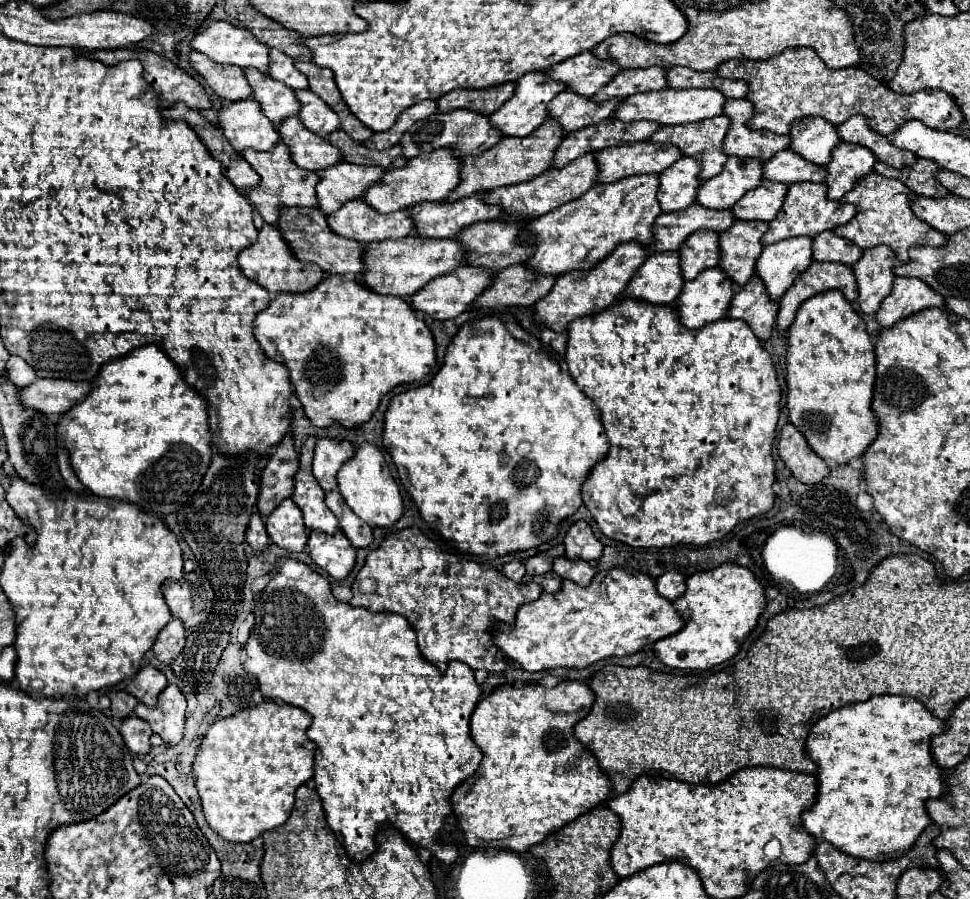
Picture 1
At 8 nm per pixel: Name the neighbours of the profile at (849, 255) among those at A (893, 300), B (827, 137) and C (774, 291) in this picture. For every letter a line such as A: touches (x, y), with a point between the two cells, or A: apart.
A: apart
B: apart
C: touches (813, 249)

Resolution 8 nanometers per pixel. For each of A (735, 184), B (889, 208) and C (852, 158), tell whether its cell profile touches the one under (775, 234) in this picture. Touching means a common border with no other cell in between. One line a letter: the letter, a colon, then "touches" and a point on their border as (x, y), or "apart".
A: apart
B: touches (854, 214)
C: touches (827, 193)

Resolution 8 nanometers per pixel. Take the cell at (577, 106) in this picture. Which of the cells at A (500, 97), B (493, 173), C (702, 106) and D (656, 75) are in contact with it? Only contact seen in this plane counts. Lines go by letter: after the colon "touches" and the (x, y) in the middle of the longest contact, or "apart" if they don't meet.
A: apart
B: touches (558, 123)
C: touches (615, 109)
D: touches (605, 100)

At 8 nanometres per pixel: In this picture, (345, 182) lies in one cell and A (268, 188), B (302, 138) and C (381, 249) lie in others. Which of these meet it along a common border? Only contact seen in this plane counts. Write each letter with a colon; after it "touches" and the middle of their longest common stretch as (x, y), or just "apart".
A: touches (315, 190)
B: touches (330, 166)
C: apart

